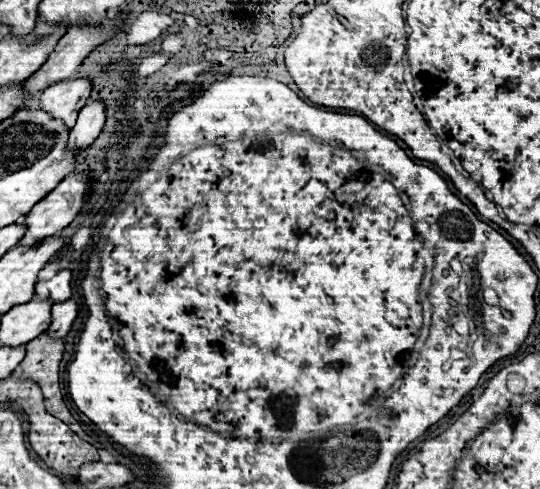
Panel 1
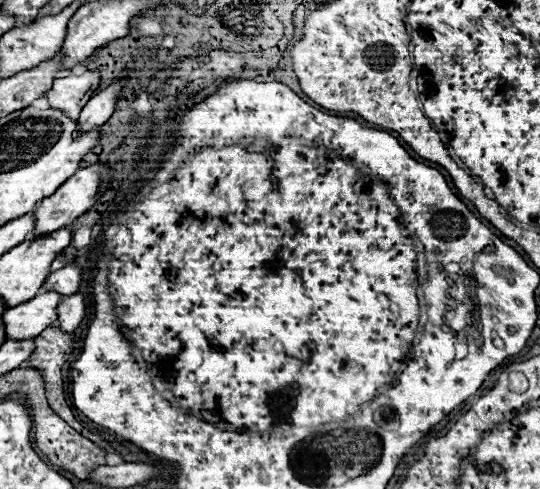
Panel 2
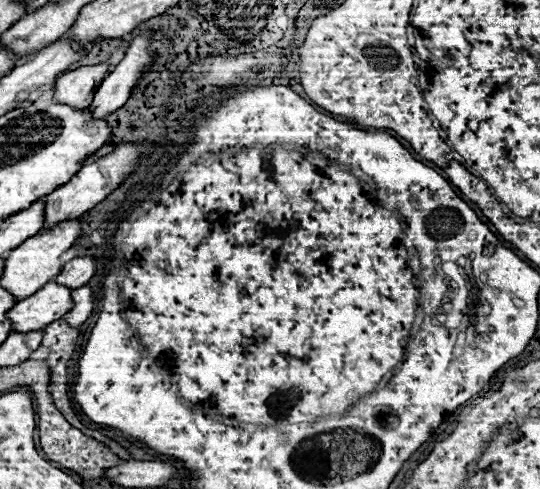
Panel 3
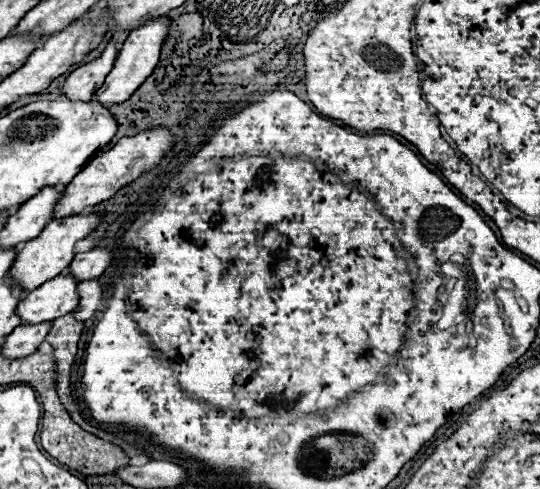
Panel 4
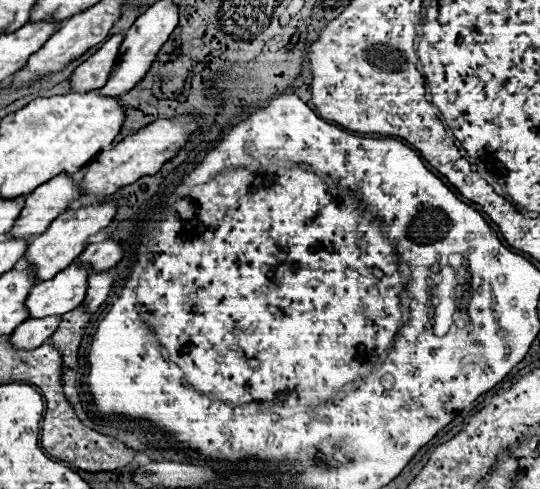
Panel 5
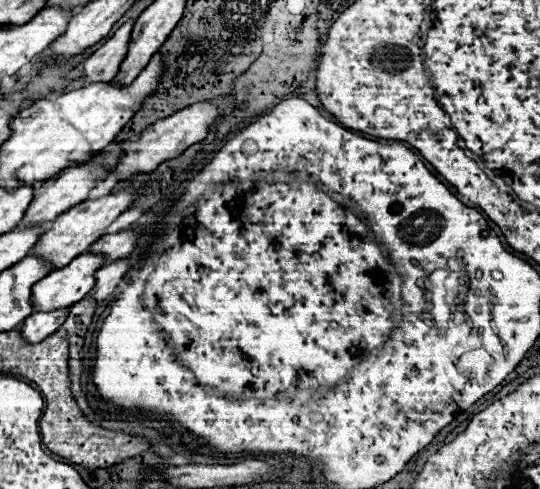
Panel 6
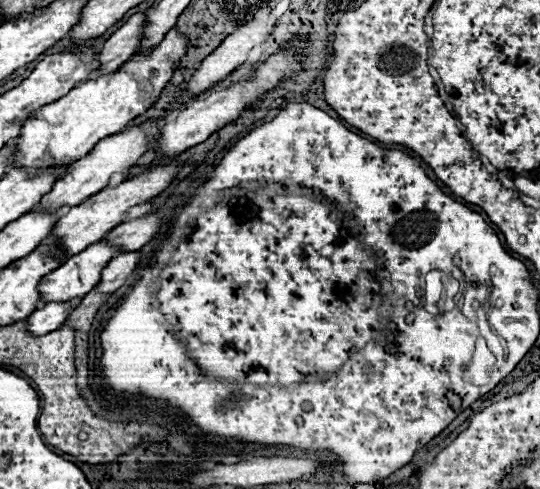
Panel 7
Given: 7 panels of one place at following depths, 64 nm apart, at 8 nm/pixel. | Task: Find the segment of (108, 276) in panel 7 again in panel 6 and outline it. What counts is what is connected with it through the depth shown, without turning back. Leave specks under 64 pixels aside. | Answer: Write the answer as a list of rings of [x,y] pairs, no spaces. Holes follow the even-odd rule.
[[[120,258],[120,260],[114,260],[114,262],[102,266],[96,272],[96,286],[90,290],[90,296],[94,296],[98,302],[104,300],[108,294],[112,294],[116,290],[116,286],[120,284],[120,280],[128,272],[128,268],[130,268],[128,258]]]

